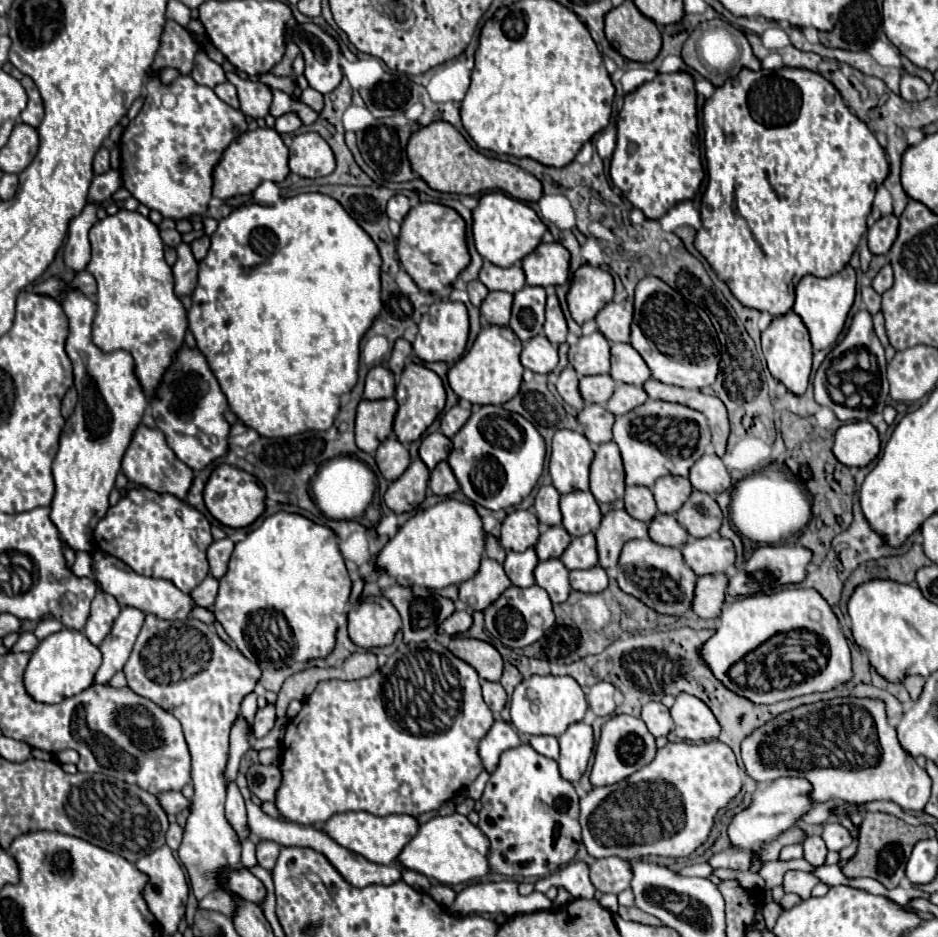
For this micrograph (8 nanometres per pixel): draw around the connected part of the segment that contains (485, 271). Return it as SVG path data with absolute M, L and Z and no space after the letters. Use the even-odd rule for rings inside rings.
M483 261L483 267L479 271L479 281L489 289L489 291L507 291L507 293L517 293L519 289L525 287L525 275L521 265L511 265L511 267L497 267L489 261Z

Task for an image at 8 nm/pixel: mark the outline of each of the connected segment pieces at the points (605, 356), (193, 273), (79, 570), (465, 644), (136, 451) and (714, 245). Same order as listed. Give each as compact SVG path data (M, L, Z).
M599 331L579 337L579 341L569 347L569 363L579 375L605 375L609 373L609 345Z
M187 243L177 245L177 261L173 265L173 275L177 297L191 295L197 285L197 261Z
M77 552L77 559L73 563L73 575L91 577L91 557L89 557L89 553Z
M453 637L447 645L447 649L459 657L461 661L469 663L481 679L485 681L499 681L503 671L503 661L499 651L479 639L467 639L467 637Z
M139 425L131 445L123 457L123 475L133 481L139 487L157 491L157 493L169 493L175 495L177 499L185 499L191 485L193 485L193 471L177 459L177 455L171 451L171 447L165 441L165 435L159 429L149 429L145 425Z
M783 67L777 73L765 71L765 69L757 73L749 69L741 69L737 77L727 79L725 85L717 87L715 93L707 99L703 107L703 129L705 129L705 157L707 157L709 183L707 183L707 191L701 201L703 227L697 231L695 249L707 259L707 263L717 273L717 277L727 283L727 287L731 289L731 293L737 297L737 301L743 307L767 311L773 317L781 317L787 311L791 311L793 291L795 291L795 285L801 281L801 277L805 275L831 277L843 271L845 265L849 263L863 233L867 231L867 215L871 213L875 189L889 175L885 149L879 145L879 141L869 131L869 127L847 109L841 93L825 77L813 71L807 71L807 69L793 69L793 67Z

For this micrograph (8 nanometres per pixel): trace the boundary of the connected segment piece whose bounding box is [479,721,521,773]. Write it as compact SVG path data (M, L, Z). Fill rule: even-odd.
M495 721L493 727L487 731L487 735L479 743L479 757L481 757L483 769L487 773L493 773L497 769L499 755L505 749L513 749L517 745L521 745L521 741L515 735L513 727L505 721Z

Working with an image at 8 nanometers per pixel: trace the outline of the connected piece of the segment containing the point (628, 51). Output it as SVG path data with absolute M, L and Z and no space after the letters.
M633 1L611 9L605 17L605 35L613 49L637 63L651 63L661 51L661 33Z

